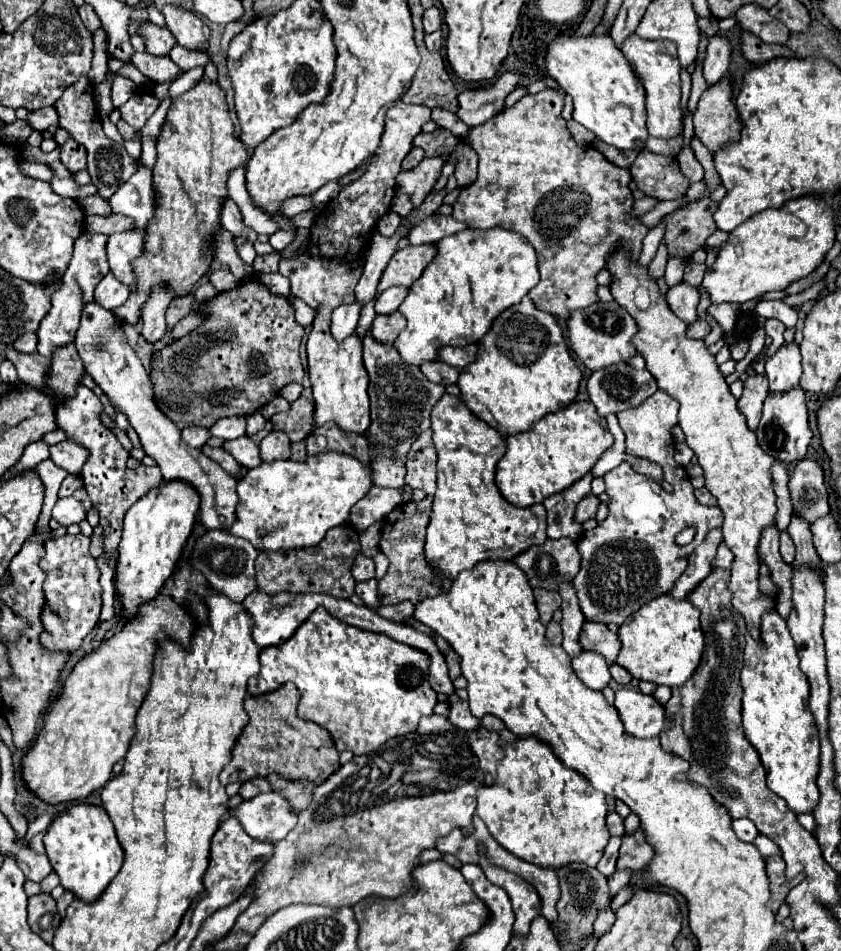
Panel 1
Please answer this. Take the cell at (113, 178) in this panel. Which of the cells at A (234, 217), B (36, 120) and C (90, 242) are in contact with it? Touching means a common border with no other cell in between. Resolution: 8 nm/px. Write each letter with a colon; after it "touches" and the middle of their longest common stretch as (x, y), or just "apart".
A: apart
B: touches (57, 114)
C: apart

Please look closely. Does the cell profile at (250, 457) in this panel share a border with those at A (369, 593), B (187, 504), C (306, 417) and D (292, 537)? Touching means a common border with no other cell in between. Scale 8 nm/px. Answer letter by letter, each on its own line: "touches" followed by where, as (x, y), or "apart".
A: apart
B: apart
C: apart
D: touches (254, 467)

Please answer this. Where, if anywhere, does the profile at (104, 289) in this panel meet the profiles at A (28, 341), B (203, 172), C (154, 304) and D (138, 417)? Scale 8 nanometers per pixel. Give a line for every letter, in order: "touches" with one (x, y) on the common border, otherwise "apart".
A: apart
B: touches (123, 302)
C: apart
D: touches (101, 305)

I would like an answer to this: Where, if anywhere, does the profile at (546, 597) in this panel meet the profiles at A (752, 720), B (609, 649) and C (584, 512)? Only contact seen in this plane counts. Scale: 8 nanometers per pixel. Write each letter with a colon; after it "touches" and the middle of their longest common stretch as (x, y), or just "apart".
A: apart
B: apart
C: apart

